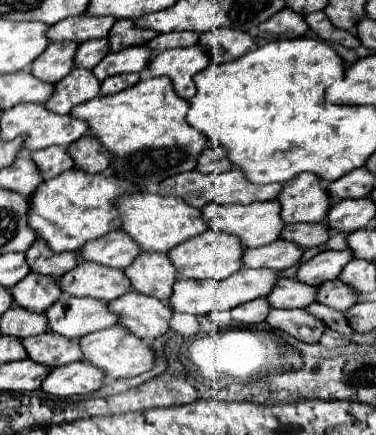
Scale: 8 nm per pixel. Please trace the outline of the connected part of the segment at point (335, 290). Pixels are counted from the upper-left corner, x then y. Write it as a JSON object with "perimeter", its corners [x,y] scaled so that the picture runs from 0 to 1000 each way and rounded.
{"perimeter":[[[878,644],[878,653],[846,657],[846,694],[867,699],[888,713],[920,717],[931,703],[941,703],[957,685],[931,667],[920,653],[904,653],[899,644]]]}

